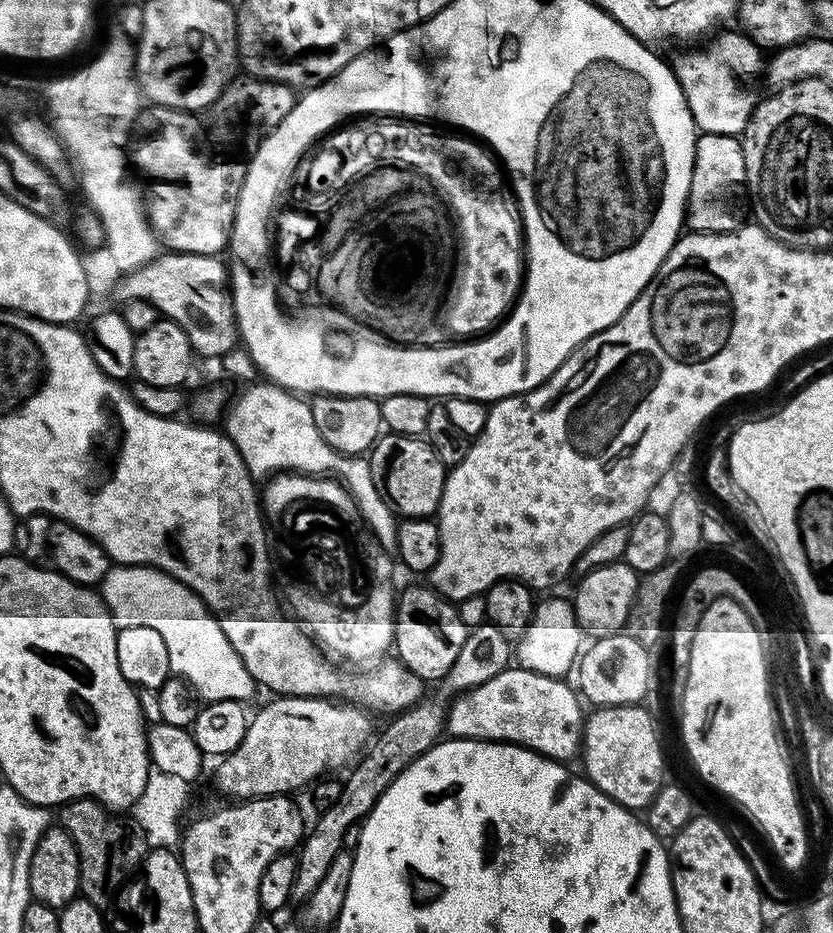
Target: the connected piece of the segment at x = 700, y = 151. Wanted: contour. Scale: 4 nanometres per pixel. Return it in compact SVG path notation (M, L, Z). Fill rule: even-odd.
M703 133L697 137L695 165L690 177L688 192L688 207L686 209L687 227L694 232L732 232L738 226L738 221L721 206L704 207L705 196L718 196L730 191L734 184L743 183L745 174L745 156L743 143L736 137L720 136L721 133Z

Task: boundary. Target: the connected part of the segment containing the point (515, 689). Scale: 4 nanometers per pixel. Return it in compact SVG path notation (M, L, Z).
M508 666L497 672L484 684L471 689L470 694L461 695L460 701L451 705L447 713L446 728L453 737L469 740L494 740L505 744L519 744L521 748L531 748L549 760L569 762L581 755L582 737L586 712L580 709L581 697L577 689L568 685L569 681L554 676L543 676L519 666Z

